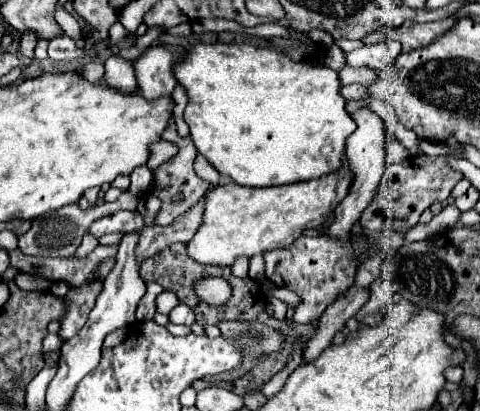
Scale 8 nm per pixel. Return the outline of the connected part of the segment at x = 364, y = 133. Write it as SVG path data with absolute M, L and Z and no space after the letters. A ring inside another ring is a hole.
M367 106L355 110L351 116L357 124L357 130L347 138L347 150L345 152L347 152L347 162L349 162L353 182L351 182L349 194L335 208L333 224L327 230L327 234L335 236L335 238L347 238L349 236L349 232L351 232L353 224L359 220L361 212L375 198L379 180L381 180L383 170L385 170L385 126L383 126L383 120L373 110L369 110Z

